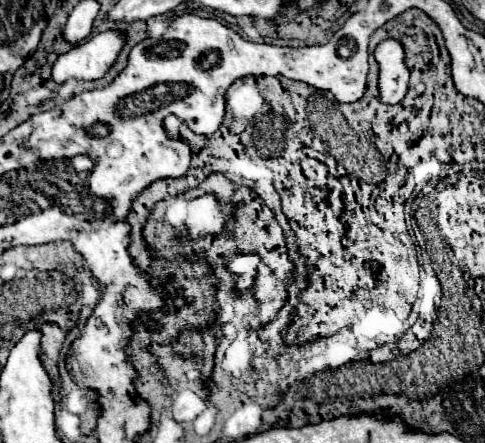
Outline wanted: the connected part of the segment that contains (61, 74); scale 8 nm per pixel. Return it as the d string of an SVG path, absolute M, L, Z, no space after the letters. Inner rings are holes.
M105 31L75 45L71 51L59 55L53 65L53 81L65 83L69 79L95 81L101 79L115 63L123 47L123 37L115 31Z

